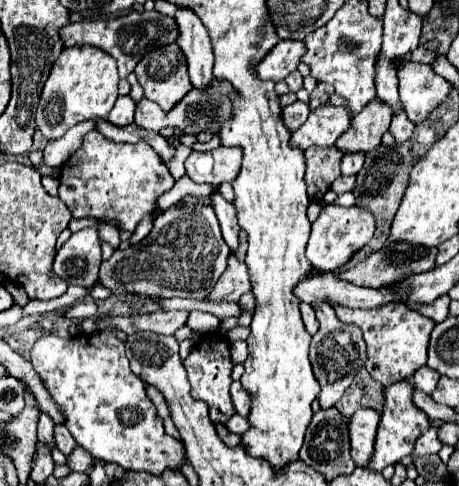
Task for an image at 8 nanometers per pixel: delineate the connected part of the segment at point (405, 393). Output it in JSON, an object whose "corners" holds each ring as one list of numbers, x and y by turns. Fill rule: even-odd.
{"corners":[[401,380,397,384,383,388,383,412,381,412,381,424,377,430,375,440,375,454,369,464,373,470,383,470,385,466,401,462,405,456,411,454,411,448,419,436,423,436,429,430,431,422,423,410,419,410,413,404,413,384,409,380]]}

